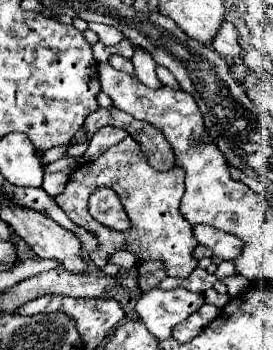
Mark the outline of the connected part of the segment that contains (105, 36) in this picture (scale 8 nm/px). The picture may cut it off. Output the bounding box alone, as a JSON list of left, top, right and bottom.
[88,22,124,46]

